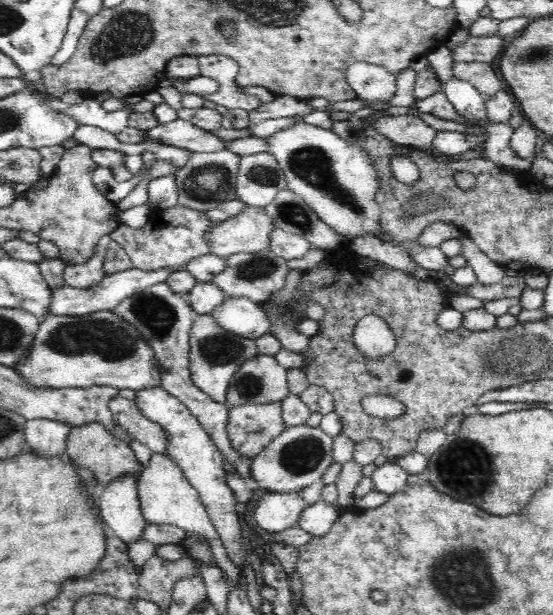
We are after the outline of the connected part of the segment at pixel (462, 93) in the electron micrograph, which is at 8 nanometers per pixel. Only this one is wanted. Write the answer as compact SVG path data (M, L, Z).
M452 79L444 90L447 101L452 103L455 112L460 114L462 122L481 123L486 118L486 98L480 94L472 83Z

